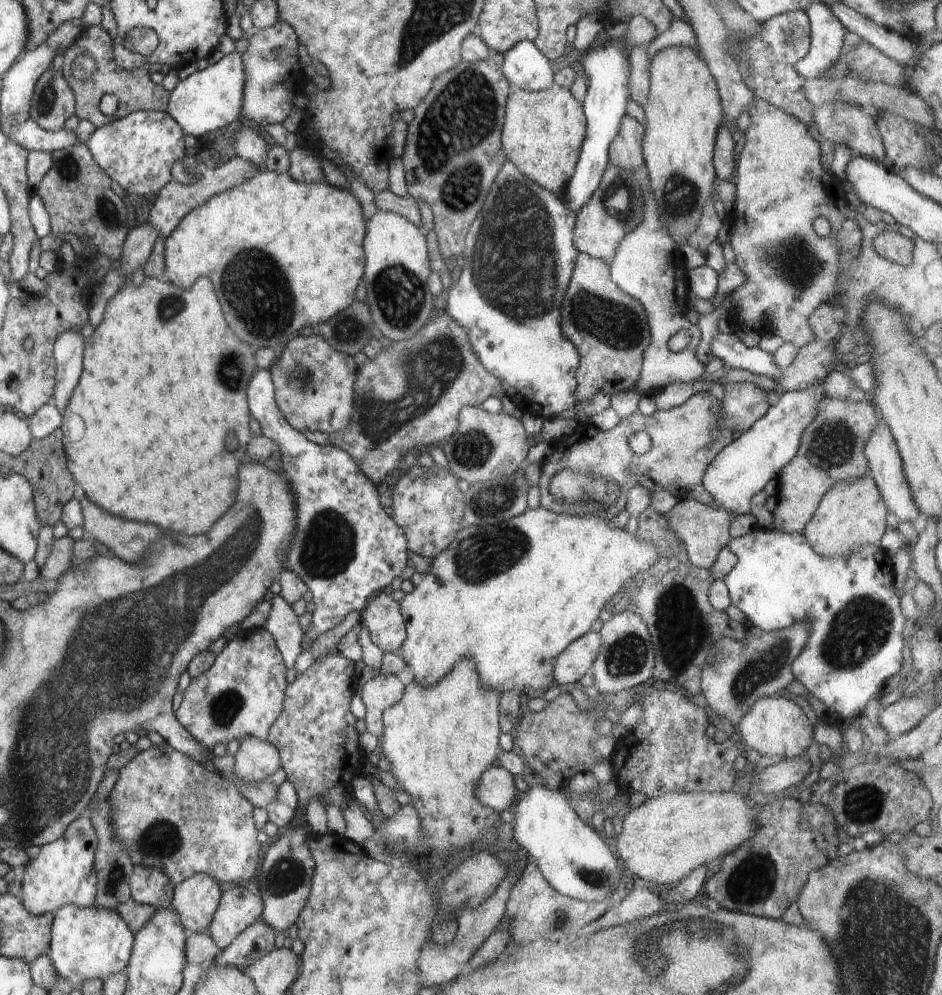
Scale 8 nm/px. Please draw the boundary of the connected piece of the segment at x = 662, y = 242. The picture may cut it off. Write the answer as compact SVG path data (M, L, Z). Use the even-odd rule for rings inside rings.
M644 188L642 196L646 198L646 204L642 210L642 222L634 230L624 234L624 238L616 246L616 254L609 264L609 269L614 284L622 292L636 298L647 314L651 339L642 356L640 380L636 384L636 391L644 396L644 394L656 394L676 380L692 384L702 376L704 367L696 358L694 350L672 352L668 346L668 340L678 330L686 330L691 334L689 346L697 347L700 344L701 333L698 326L691 324L686 318L686 299L676 297L676 292L679 290L676 287L678 266L674 262L682 262L684 256L680 254L679 248L677 250L674 238L666 232L666 228L660 222L658 206L652 200L654 194Z

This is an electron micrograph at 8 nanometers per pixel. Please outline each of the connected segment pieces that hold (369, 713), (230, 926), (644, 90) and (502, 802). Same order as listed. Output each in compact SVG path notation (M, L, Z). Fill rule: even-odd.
M378 675L368 680L360 691L362 702L366 706L366 728L374 736L382 736L382 714L385 708L400 702L405 686L396 676Z
M233 885L223 888L218 910L208 930L217 948L223 951L248 926L258 922L263 908L262 899L246 887Z
M656 36L650 40L648 46L636 48L629 55L629 80L631 98L642 107L648 100L648 92L650 92L650 45L656 39Z
M492 765L480 776L474 794L484 806L502 813L513 808L520 792L514 784L514 775L509 770Z

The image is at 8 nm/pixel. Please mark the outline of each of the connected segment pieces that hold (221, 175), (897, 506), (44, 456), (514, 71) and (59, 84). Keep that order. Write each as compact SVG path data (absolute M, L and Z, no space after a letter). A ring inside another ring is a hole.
M234 156L226 164L220 164L213 169L205 168L192 172L191 176L194 177L194 182L190 182L190 184L181 184L179 181L170 180L154 197L154 204L152 204L148 214L148 224L158 230L158 238L168 238L188 212L206 204L212 196L222 194L228 188L236 188L236 186L244 184L246 180L256 176L256 172L259 172L259 170L253 162L244 161L240 157Z
M884 418L879 419L880 421L876 424L872 436L865 444L865 457L868 462L869 475L874 479L886 508L890 510L889 512L892 512L891 514L894 514L899 522L912 521L917 518L920 512L917 512L912 491L908 482L906 482L902 458L892 430L890 430L890 426Z
M58 427L52 434L42 439L32 439L30 446L18 456L8 456L5 469L26 477L31 482L37 517L46 526L56 526L61 521L64 506L75 498L79 487L67 464L67 453L63 447L63 432Z
M522 40L503 55L502 72L510 86L525 91L548 90L554 83L550 62L534 41Z
M53 67L47 68L34 85L34 94L32 94L30 101L30 118L40 128L56 132L56 130L62 130L66 120L75 114L75 104L72 88L68 86L60 67L58 67L58 70L54 70Z

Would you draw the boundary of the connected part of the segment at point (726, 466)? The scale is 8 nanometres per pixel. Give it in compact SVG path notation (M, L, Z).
M816 384L808 390L783 392L773 400L768 412L720 451L707 466L703 476L706 492L712 494L716 506L726 508L734 514L750 514L752 497L764 490L773 478L780 476L780 470L796 456L802 430L816 416L818 402L824 397L824 387Z

